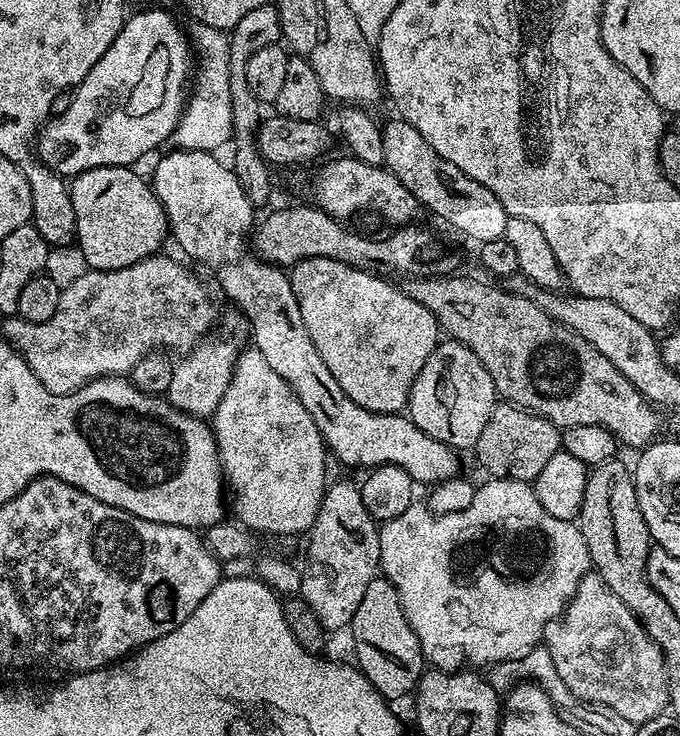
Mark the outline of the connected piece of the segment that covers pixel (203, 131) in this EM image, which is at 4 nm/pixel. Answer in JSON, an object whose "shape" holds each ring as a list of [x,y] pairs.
{"shape":[[[191,21],[186,34],[198,52],[198,82],[194,84],[194,91],[187,97],[183,114],[179,124],[170,137],[171,145],[178,150],[194,150],[195,152],[216,152],[224,144],[228,144],[232,137],[233,106],[230,98],[230,56],[227,33],[220,28],[206,26],[205,23]]]}

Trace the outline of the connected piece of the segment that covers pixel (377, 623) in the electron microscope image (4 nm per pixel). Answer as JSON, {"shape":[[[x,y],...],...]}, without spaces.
{"shape":[[[383,578],[370,582],[358,610],[354,610],[351,632],[352,640],[356,643],[359,671],[363,672],[364,679],[371,682],[373,688],[378,689],[381,697],[415,693],[416,686],[426,671],[426,661],[422,654],[422,646],[418,642],[418,634],[414,634],[402,610],[398,590],[394,590],[391,582]]]}

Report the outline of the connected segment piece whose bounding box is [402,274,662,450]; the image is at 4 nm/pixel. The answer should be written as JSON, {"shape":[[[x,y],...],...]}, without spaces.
{"shape":[[[461,274],[413,276],[403,281],[402,287],[407,296],[414,298],[414,302],[421,303],[422,306],[426,306],[426,310],[430,310],[430,314],[434,314],[434,318],[440,323],[441,333],[447,334],[451,339],[458,341],[462,346],[474,350],[474,354],[478,354],[478,362],[482,362],[482,366],[486,366],[490,378],[494,378],[496,394],[501,401],[515,404],[517,407],[523,408],[527,412],[532,412],[536,416],[548,419],[550,423],[556,425],[556,427],[561,430],[572,426],[604,427],[612,436],[616,437],[621,445],[629,444],[630,447],[636,448],[635,450],[643,450],[647,448],[649,444],[653,443],[653,441],[661,435],[662,416],[661,420],[659,416],[661,413],[657,411],[653,405],[648,403],[647,398],[645,398],[643,394],[629,382],[629,380],[622,378],[622,374],[619,370],[617,370],[605,356],[598,354],[598,350],[594,350],[594,346],[590,346],[590,342],[586,342],[586,338],[578,338],[578,334],[574,334],[574,330],[570,330],[566,326],[562,326],[562,322],[550,318],[550,314],[546,314],[546,310],[542,310],[542,306],[530,302],[530,298],[516,296],[504,286],[495,288],[494,285],[487,284],[484,280],[475,280],[472,276],[460,275]]]}

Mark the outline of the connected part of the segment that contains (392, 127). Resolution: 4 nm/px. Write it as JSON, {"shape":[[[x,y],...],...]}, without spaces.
{"shape":[[[393,118],[388,125],[385,123],[382,128],[382,150],[383,167],[394,173],[402,186],[414,194],[421,209],[428,211],[429,208],[438,219],[445,220],[462,235],[476,240],[477,245],[504,238],[509,214],[502,202],[498,202],[498,198],[494,198],[482,182],[474,182],[474,178],[462,174],[454,162],[446,162],[446,158],[442,158],[442,154],[438,154],[438,150],[434,150],[434,146],[430,146],[430,142],[426,142],[426,138],[410,126],[410,122]]]}

